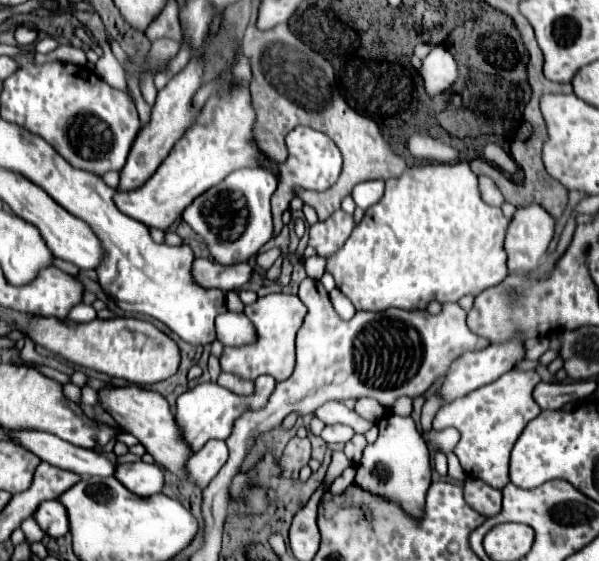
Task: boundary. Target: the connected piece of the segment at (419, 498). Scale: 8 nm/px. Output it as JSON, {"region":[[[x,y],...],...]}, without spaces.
{"region":[[[396,414],[386,416],[378,422],[378,428],[380,436],[374,444],[364,448],[354,482],[370,492],[382,494],[384,498],[398,500],[398,504],[402,504],[402,508],[410,510],[412,514],[422,514],[424,498],[432,478],[430,454],[424,438],[416,430],[416,424],[410,416],[406,416],[406,420],[400,420]]]}

